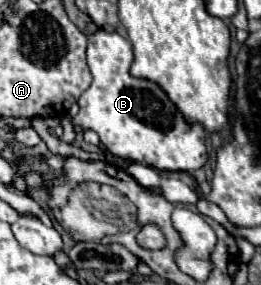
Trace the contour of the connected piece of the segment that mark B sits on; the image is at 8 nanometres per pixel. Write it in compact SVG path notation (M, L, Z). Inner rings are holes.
M99 30L89 36L87 66L93 82L79 98L79 114L73 116L73 124L83 126L85 130L95 130L101 144L119 158L167 172L199 170L207 162L203 126L189 126L155 82L131 78L131 62L131 42L121 34Z

